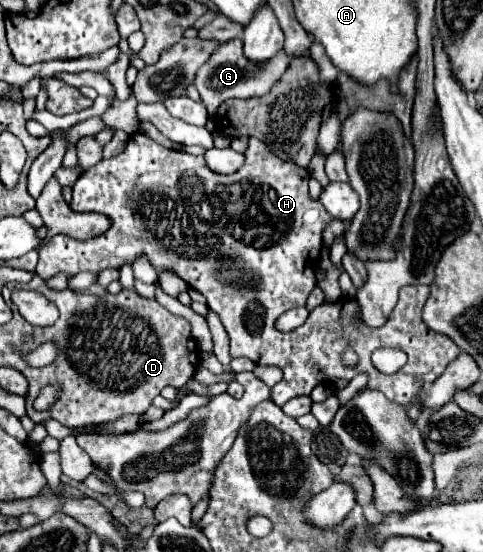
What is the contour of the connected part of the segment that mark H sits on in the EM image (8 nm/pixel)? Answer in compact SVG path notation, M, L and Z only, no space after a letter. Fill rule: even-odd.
M130 135L132 139L126 143L124 151L112 159L102 159L94 167L86 169L82 177L74 185L72 211L78 213L102 213L110 219L110 229L104 235L94 239L78 241L68 235L54 235L40 247L40 261L36 273L42 279L50 279L60 271L68 271L72 275L80 271L100 273L102 269L120 269L124 263L132 263L138 255L148 255L158 273L170 269L178 273L192 289L200 291L208 307L220 317L228 337L230 337L230 357L248 357L256 365L274 365L282 369L282 380L271 389L272 401L276 405L284 405L292 397L310 395L310 391L322 383L332 385L336 379L352 381L358 373L368 373L368 383L364 389L382 391L390 401L398 405L412 403L424 383L436 381L444 369L460 355L458 345L432 329L428 329L422 321L422 307L430 295L428 285L412 285L400 289L400 299L390 313L386 325L372 329L364 325L360 313L360 303L356 299L340 297L334 303L322 303L310 311L305 323L290 331L280 333L274 329L274 321L282 315L282 311L306 305L310 291L317 285L316 262L322 249L322 225L330 223L330 213L308 199L308 179L310 173L306 169L298 169L294 163L284 163L262 145L262 141L254 139L254 149L246 151L248 163L244 163L232 175L216 175L206 169L202 155L186 155L182 151L166 149L154 143L148 135ZM344 347L352 347L360 363L354 369L344 367L341 353ZM378 347L400 349L408 355L408 363L398 371L398 375L382 375L370 361L370 355Z

